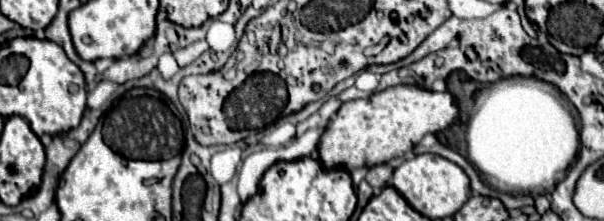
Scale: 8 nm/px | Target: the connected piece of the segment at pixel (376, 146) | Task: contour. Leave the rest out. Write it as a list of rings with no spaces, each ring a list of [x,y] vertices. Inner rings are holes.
[[[393,86],[383,92],[371,94],[367,100],[343,102],[319,138],[317,144],[319,160],[325,168],[345,168],[347,172],[363,166],[387,164],[389,160],[403,156],[407,150],[413,150],[425,134],[435,134],[439,130],[445,130],[455,120],[455,116],[457,116],[457,106],[453,104],[453,96],[449,92],[429,92],[419,86]]]

